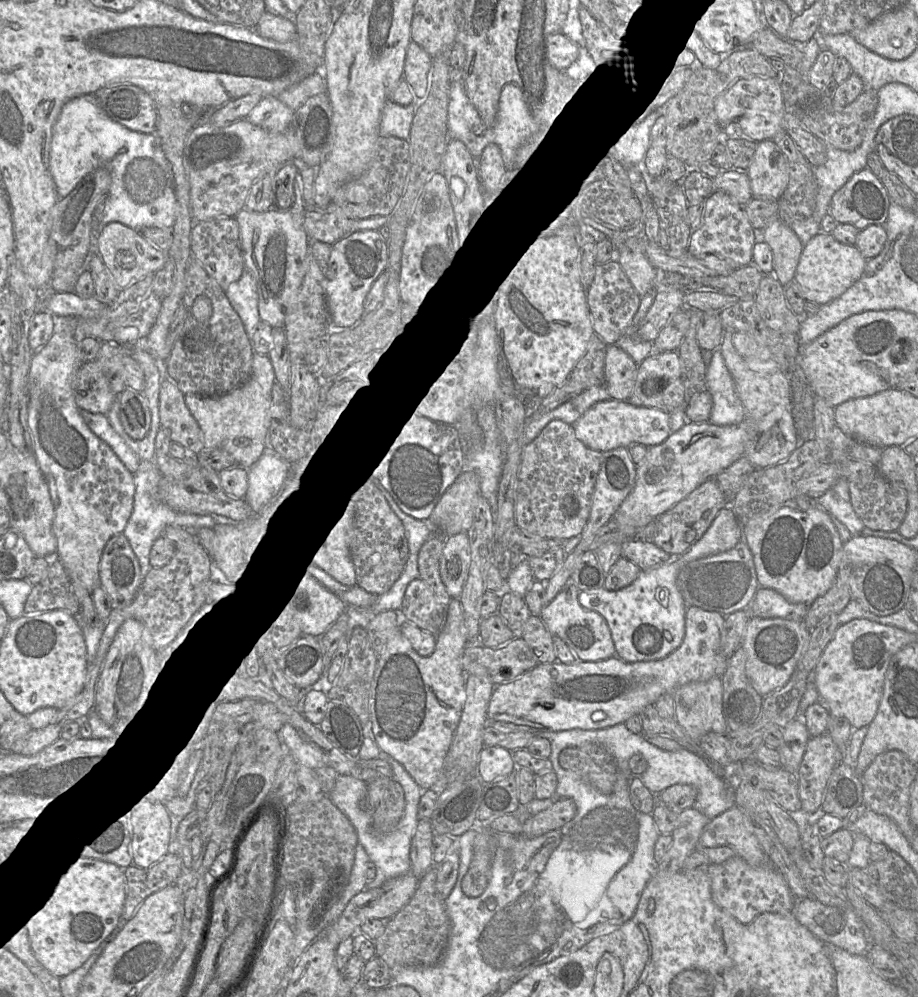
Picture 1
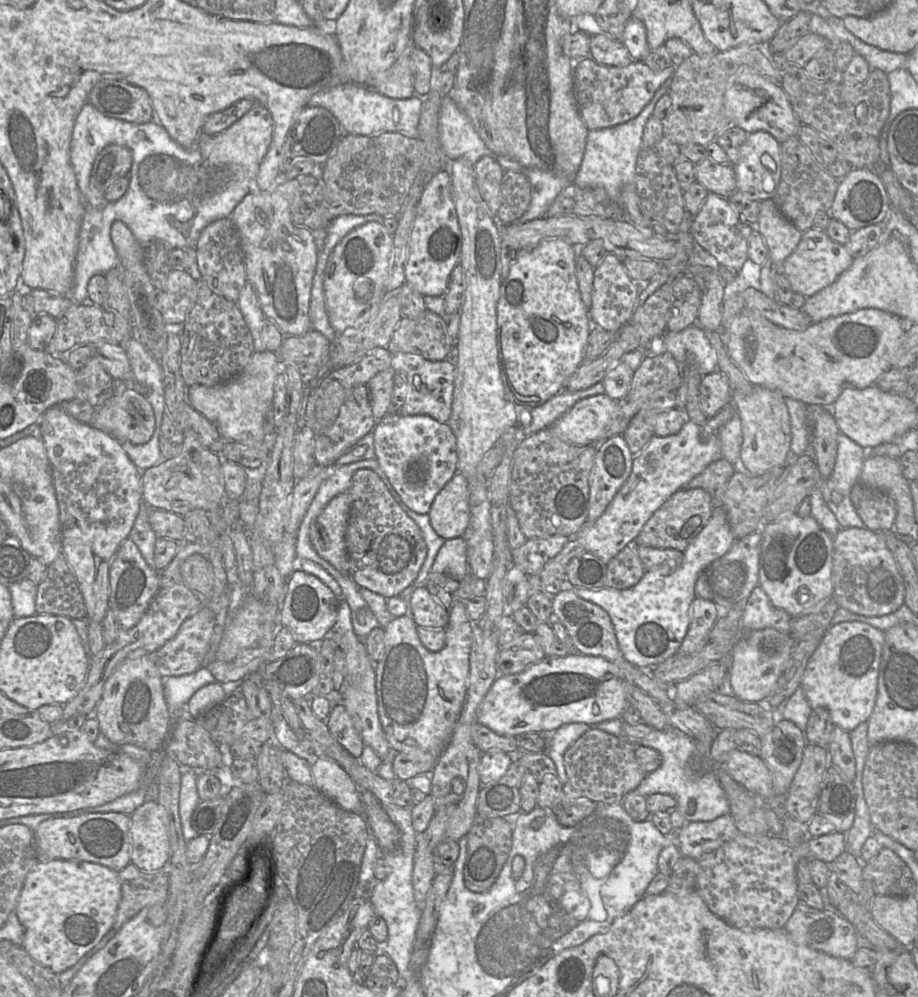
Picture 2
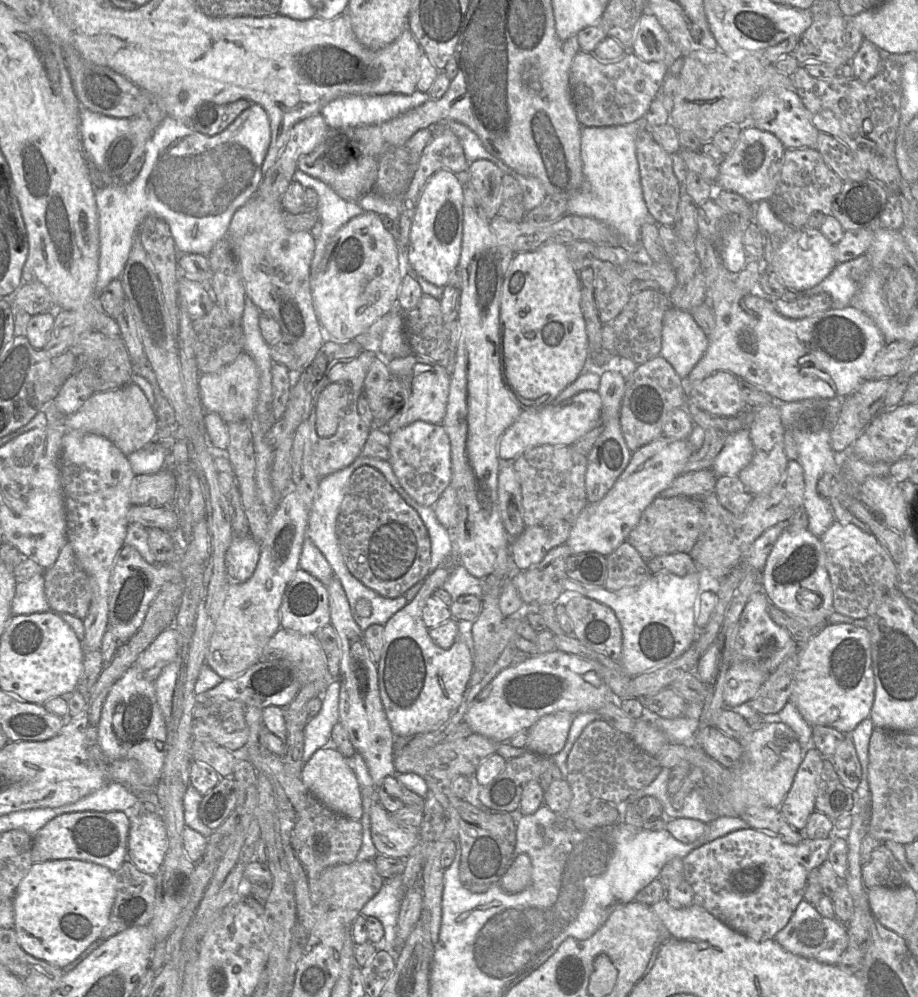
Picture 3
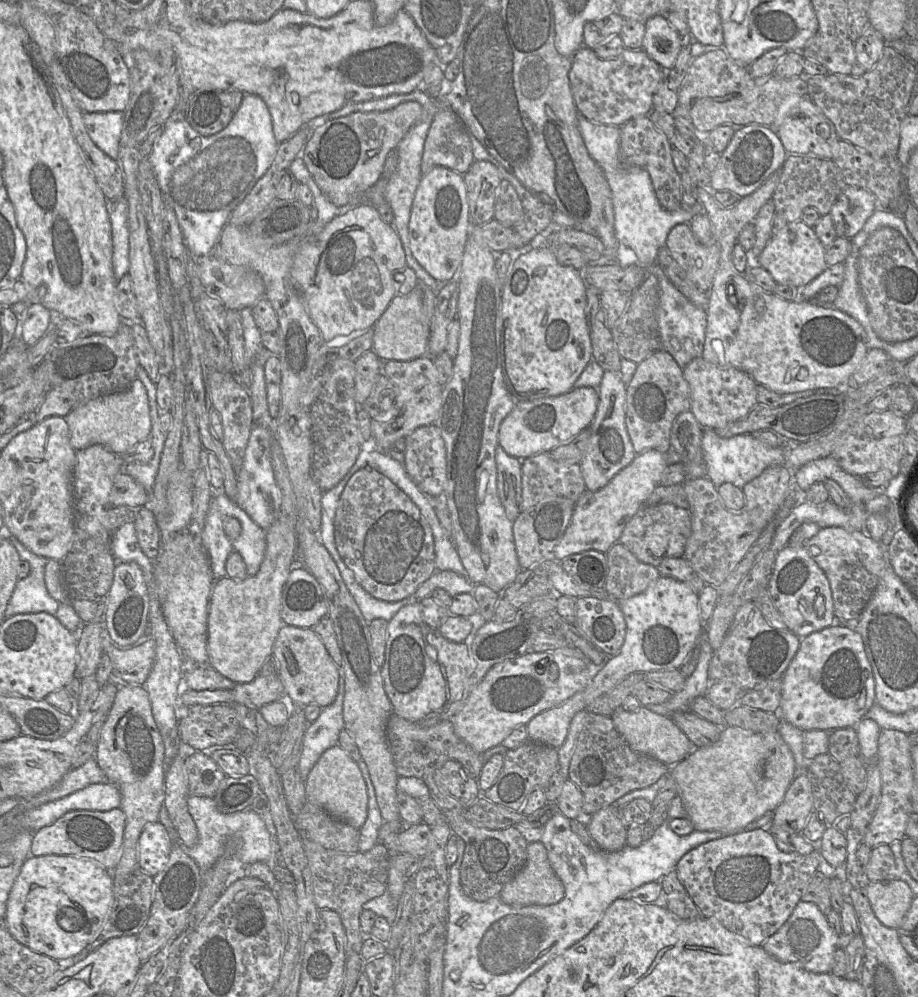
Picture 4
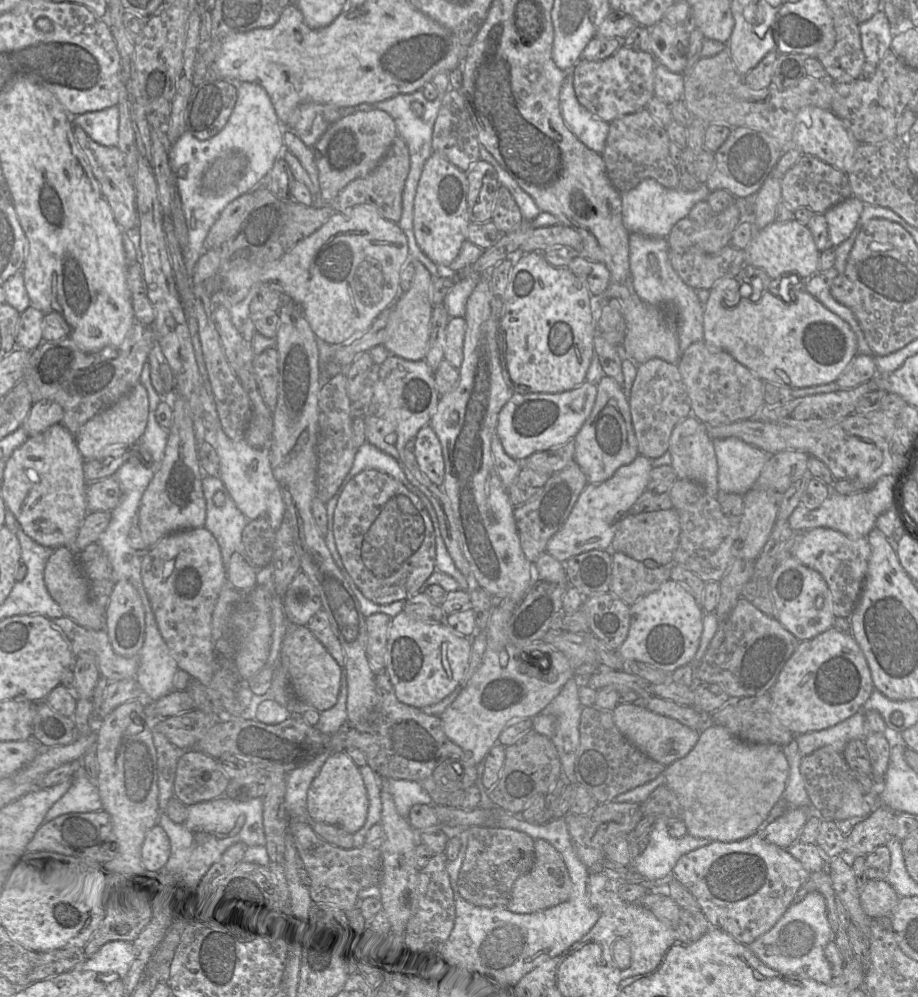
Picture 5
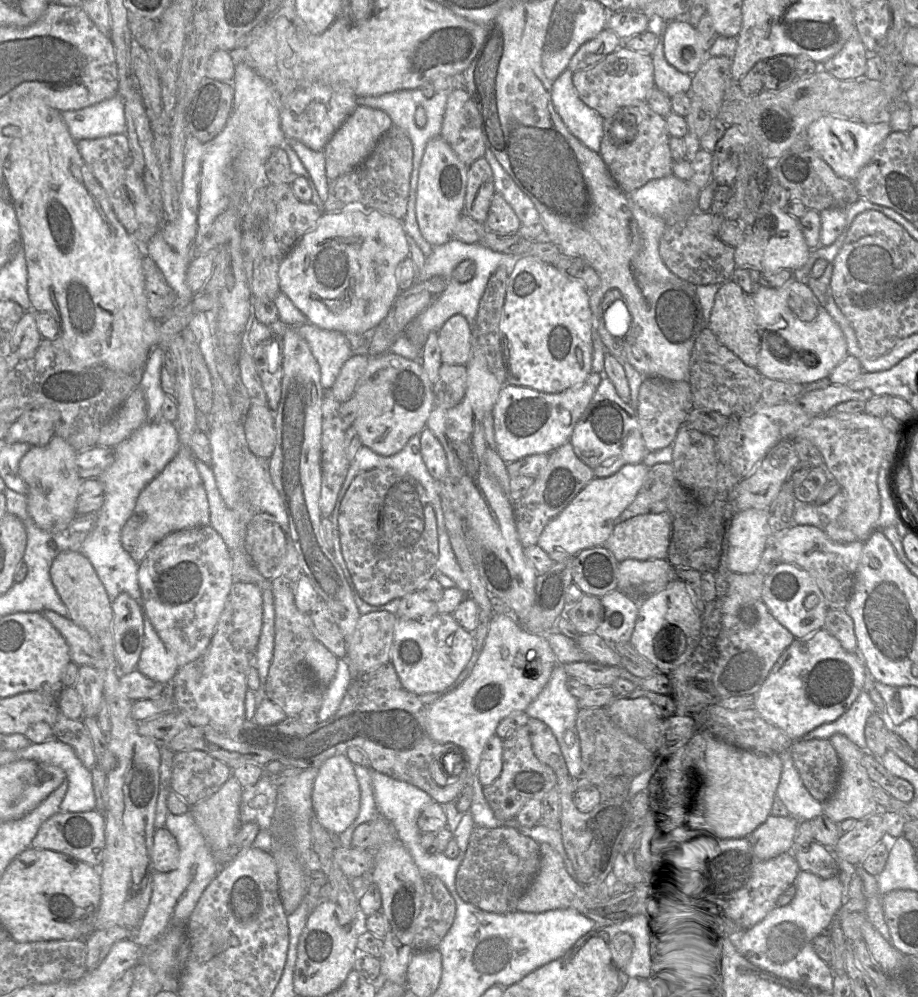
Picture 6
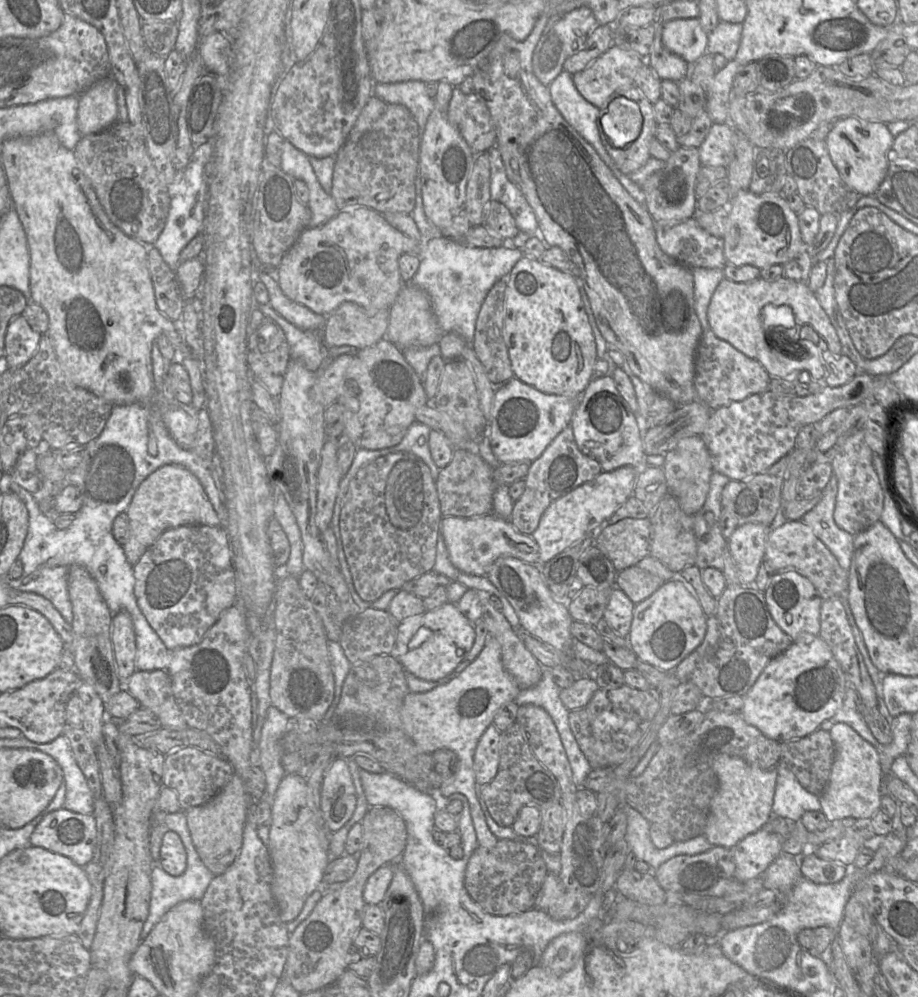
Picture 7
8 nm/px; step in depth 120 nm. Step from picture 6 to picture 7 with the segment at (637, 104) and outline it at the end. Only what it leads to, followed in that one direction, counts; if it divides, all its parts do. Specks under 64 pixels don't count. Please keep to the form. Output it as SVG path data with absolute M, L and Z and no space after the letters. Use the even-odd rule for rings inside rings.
M636 85L628 89L619 89L606 99L604 108L600 109L597 126L604 148L623 174L629 175L636 171L651 157L649 147L651 141L655 138L657 128L654 104L646 98L644 93ZM618 97L625 97L636 102L643 116L643 127L640 135L634 142L624 148L615 148L610 144L602 124L602 119L608 112L608 105Z

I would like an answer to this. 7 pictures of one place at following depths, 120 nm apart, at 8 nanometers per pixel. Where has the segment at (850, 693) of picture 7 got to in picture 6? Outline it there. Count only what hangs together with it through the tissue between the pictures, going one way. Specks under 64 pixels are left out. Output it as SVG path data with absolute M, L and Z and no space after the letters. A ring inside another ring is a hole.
M863 690L838 719L818 726L801 739L830 739L834 734L843 734L861 750L867 751L865 726L868 717L874 713L877 713L875 704L866 690Z

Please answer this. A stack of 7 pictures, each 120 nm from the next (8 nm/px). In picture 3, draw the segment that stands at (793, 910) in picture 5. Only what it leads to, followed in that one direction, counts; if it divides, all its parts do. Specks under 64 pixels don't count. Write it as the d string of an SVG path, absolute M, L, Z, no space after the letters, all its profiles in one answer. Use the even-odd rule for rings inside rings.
M803 899L787 925L775 935L774 942L792 955L825 965L836 965L840 956L848 948L848 934L846 924L837 918L821 916L811 903Z

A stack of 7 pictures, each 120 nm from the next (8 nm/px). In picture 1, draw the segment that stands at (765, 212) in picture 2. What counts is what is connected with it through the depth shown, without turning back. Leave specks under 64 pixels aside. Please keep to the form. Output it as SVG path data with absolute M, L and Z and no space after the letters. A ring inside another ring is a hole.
M778 217L773 218L762 229L762 239L773 253L773 274L782 285L787 284L794 279L804 245Z

